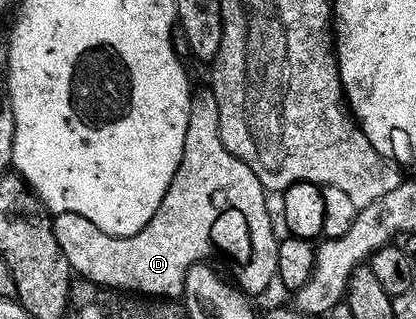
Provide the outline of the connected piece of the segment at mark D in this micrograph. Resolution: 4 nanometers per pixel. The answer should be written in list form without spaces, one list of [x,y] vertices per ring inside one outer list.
[[[209,88],[196,89],[181,164],[157,212],[153,212],[153,220],[133,236],[114,238],[101,232],[93,220],[85,220],[77,212],[65,212],[54,215],[53,232],[61,252],[65,252],[65,260],[69,260],[79,278],[135,296],[175,300],[183,293],[190,266],[207,258],[215,225],[223,218],[223,246],[239,265],[234,281],[243,294],[252,296],[265,293],[277,278],[279,238],[271,223],[267,198],[268,191],[253,176],[249,164],[234,158],[222,146],[214,93]]]

